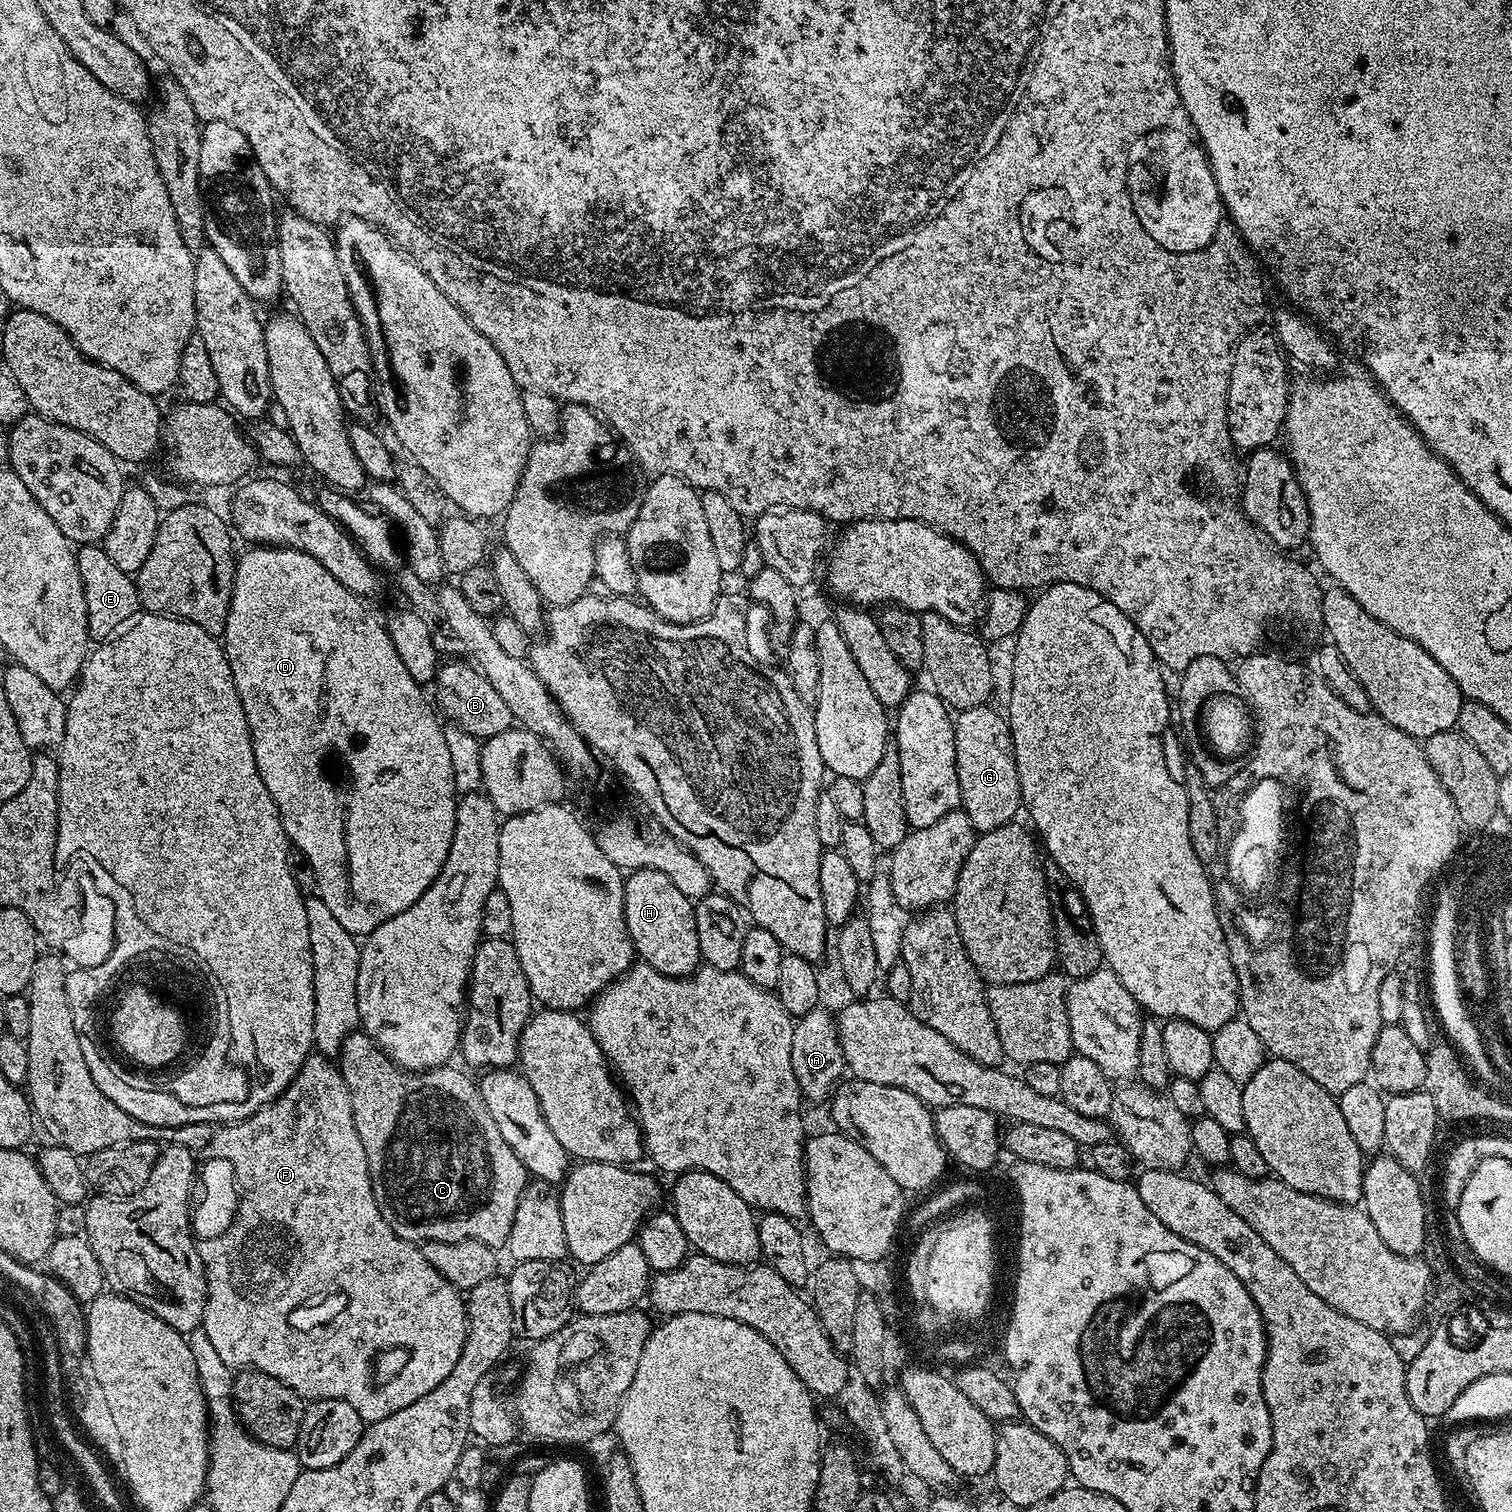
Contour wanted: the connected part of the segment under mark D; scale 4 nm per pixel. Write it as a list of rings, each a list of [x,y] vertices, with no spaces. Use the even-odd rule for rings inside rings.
[[[252,546],[247,550],[249,552],[244,557],[241,555],[236,561],[236,580],[232,584],[230,610],[228,611],[228,621],[224,627],[222,647],[230,662],[230,674],[234,674],[234,686],[238,690],[238,698],[242,702],[244,713],[246,714],[246,722],[248,723],[250,738],[254,746],[254,762],[258,766],[258,774],[262,778],[262,782],[266,782],[266,790],[270,790],[270,798],[274,798],[274,802],[278,806],[280,821],[284,827],[285,834],[288,835],[289,841],[291,841],[295,848],[302,850],[302,854],[306,854],[306,858],[310,858],[310,866],[314,866],[316,892],[319,898],[326,904],[327,909],[334,914],[334,917],[338,918],[338,923],[343,929],[347,930],[355,938],[363,938],[369,936],[378,926],[382,926],[382,922],[386,922],[390,918],[402,914],[402,910],[414,906],[414,902],[418,902],[418,898],[422,898],[422,894],[426,894],[426,890],[434,882],[434,878],[438,878],[438,874],[450,854],[450,842],[454,838],[454,830],[456,829],[458,793],[455,788],[454,769],[450,762],[449,747],[446,746],[446,738],[444,737],[445,725],[443,723],[440,724],[441,717],[438,715],[437,709],[430,703],[430,700],[430,705],[428,705],[428,700],[424,697],[425,689],[410,676],[409,671],[406,670],[405,663],[399,658],[398,650],[395,649],[385,621],[383,619],[380,621],[364,605],[367,603],[361,597],[355,596],[350,590],[341,588],[338,578],[334,578],[334,574],[330,574],[330,570],[326,570],[326,566],[322,566],[322,562],[318,562],[318,558],[310,558],[310,554],[299,552],[293,548]]]

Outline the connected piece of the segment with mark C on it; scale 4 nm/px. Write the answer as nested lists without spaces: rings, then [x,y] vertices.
[[[363,1030],[352,1031],[342,1042],[338,1055],[338,1067],[346,1086],[350,1090],[350,1110],[354,1110],[354,1130],[358,1130],[358,1138],[362,1141],[362,1150],[366,1150],[366,1166],[370,1174],[370,1182],[374,1190],[374,1202],[378,1202],[378,1210],[382,1210],[382,1218],[398,1234],[398,1238],[423,1242],[458,1242],[459,1240],[477,1240],[486,1246],[500,1250],[505,1247],[510,1238],[510,1226],[514,1226],[514,1210],[518,1210],[518,1202],[522,1198],[525,1188],[530,1183],[530,1173],[526,1166],[506,1146],[506,1138],[502,1138],[494,1118],[490,1118],[490,1110],[486,1110],[486,1102],[482,1098],[479,1087],[467,1076],[467,1071],[459,1072],[453,1066],[430,1068],[422,1072],[401,1070],[386,1053],[376,1045],[372,1037]]]

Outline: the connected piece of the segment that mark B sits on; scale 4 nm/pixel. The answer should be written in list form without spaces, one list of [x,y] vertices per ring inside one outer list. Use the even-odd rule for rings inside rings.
[[[452,662],[439,665],[434,679],[437,700],[435,703],[445,717],[449,716],[448,720],[453,725],[467,732],[468,735],[475,736],[480,742],[488,740],[494,734],[502,734],[506,729],[513,727],[514,721],[510,714],[510,706],[506,706],[506,701],[500,697],[498,690],[494,690],[490,682],[486,682],[486,678],[475,666],[468,662],[448,663]]]

